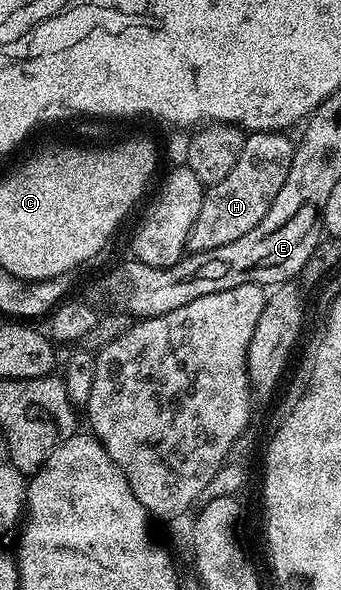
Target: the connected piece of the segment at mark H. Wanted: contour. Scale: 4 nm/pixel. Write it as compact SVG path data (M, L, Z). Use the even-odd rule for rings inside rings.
M263 130L246 137L235 168L205 191L199 216L189 233L188 249L192 253L223 248L223 244L231 244L231 240L239 240L239 236L251 232L251 228L267 216L267 208L271 208L275 196L279 196L279 188L283 188L283 180L287 180L291 168L295 142L289 136L285 132Z

